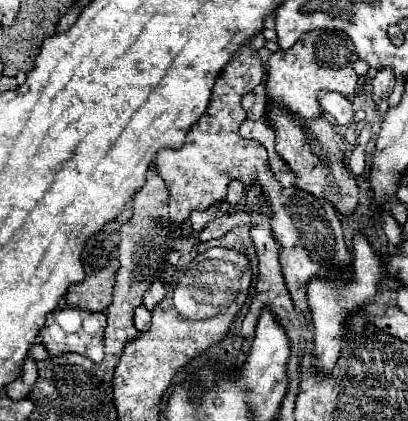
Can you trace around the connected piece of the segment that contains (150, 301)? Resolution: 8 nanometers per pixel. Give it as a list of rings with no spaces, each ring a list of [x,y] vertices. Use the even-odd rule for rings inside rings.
[[[155,281],[147,291],[145,291],[145,297],[143,297],[143,305],[151,311],[163,297],[165,297],[165,285],[161,281]]]

